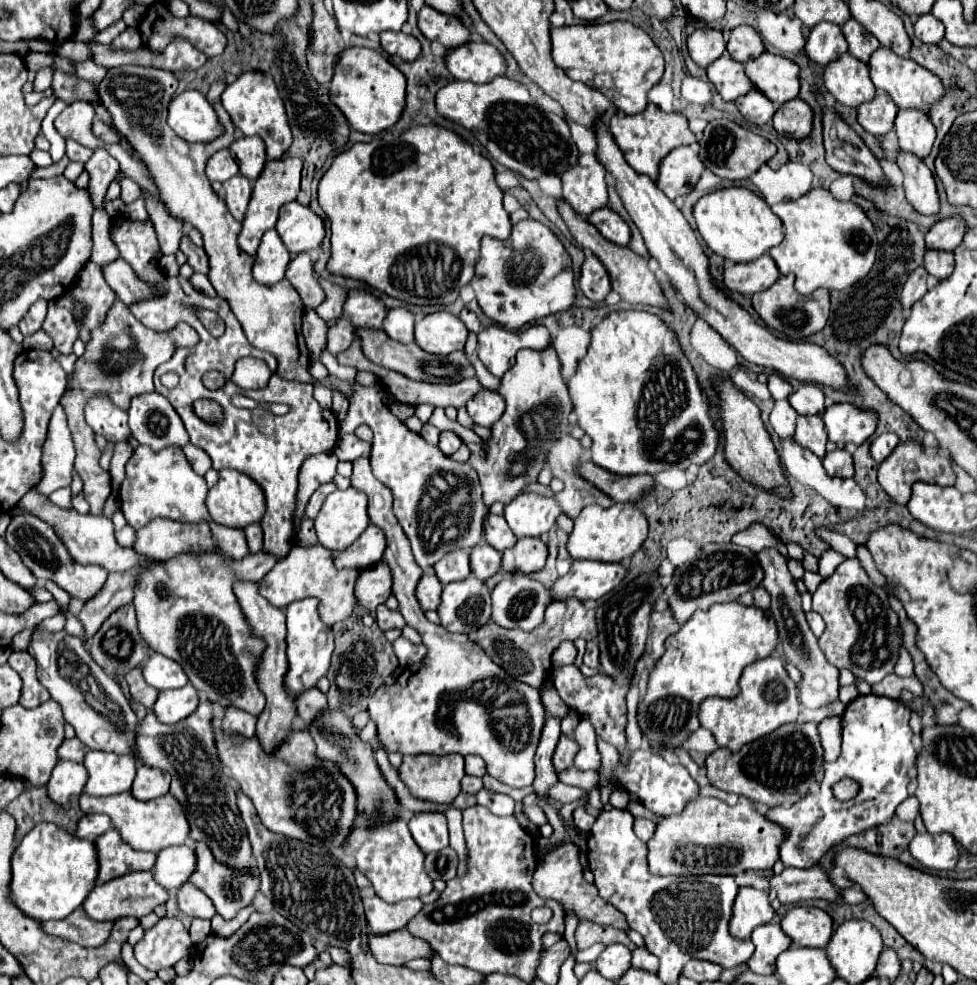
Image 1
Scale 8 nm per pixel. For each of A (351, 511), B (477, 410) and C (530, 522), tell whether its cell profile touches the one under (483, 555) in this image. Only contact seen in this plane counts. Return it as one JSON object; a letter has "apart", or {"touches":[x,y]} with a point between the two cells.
{"A":"apart","B":"apart","C":"apart"}

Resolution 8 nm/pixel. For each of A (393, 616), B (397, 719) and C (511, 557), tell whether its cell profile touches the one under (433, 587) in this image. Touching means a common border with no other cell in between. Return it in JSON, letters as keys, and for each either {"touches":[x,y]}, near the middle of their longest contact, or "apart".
{"A":"apart","B":{"touches":[415,593]},"C":"apart"}

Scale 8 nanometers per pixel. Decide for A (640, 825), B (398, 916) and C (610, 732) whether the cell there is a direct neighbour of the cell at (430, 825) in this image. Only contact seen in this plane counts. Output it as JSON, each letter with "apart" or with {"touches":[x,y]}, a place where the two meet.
{"A":"apart","B":"apart","C":"apart"}

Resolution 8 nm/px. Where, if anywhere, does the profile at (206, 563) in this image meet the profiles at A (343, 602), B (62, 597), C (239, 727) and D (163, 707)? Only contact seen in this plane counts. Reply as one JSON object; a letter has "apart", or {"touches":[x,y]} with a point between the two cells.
{"A":{"touches":[268,570]},"B":"apart","C":{"touches":[242,710]},"D":{"touches":[194,687]}}

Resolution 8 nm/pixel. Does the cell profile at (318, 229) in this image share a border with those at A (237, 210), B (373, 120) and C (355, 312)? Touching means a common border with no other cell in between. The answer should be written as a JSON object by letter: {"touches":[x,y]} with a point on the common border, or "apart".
{"A":"apart","B":"apart","C":"apart"}

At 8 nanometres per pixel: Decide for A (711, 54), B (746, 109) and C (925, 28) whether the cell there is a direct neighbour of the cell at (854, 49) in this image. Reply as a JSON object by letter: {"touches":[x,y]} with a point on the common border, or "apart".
{"A":"apart","B":"apart","C":"apart"}

